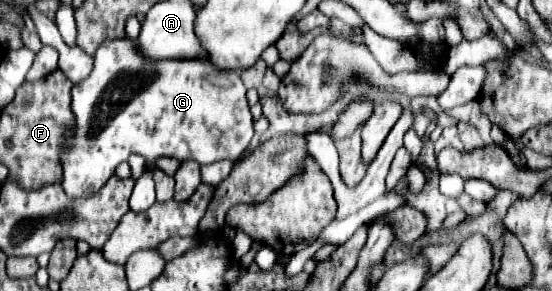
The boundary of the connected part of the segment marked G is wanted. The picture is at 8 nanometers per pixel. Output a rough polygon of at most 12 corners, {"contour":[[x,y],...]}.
{"contour":[[105,42],[73,86],[63,190],[131,152],[211,164],[253,138],[243,80]]}

